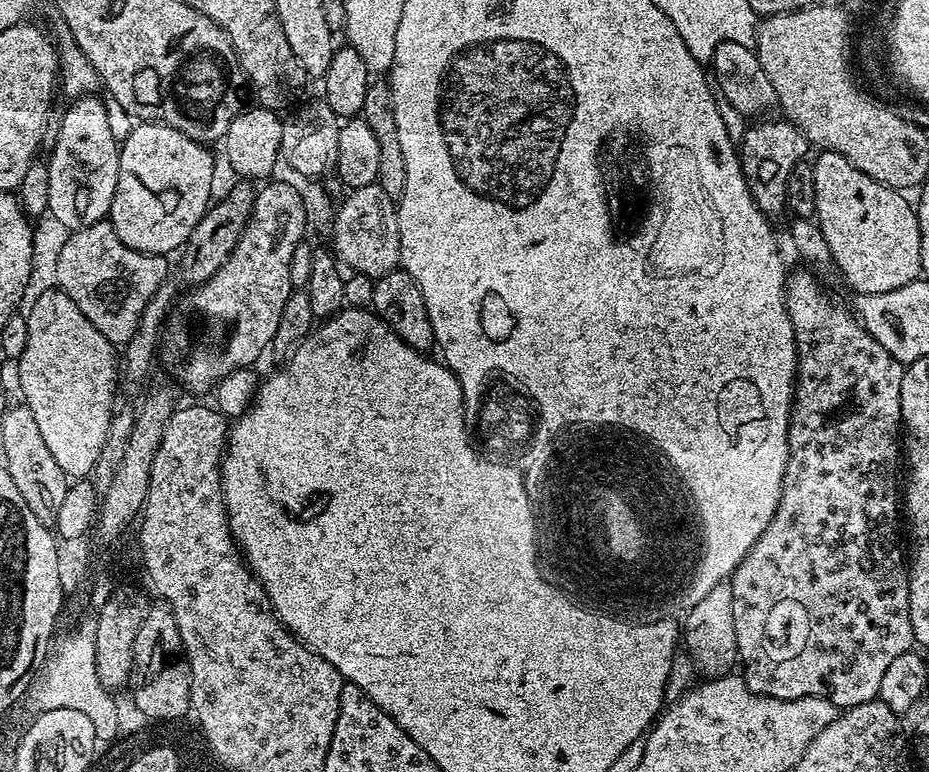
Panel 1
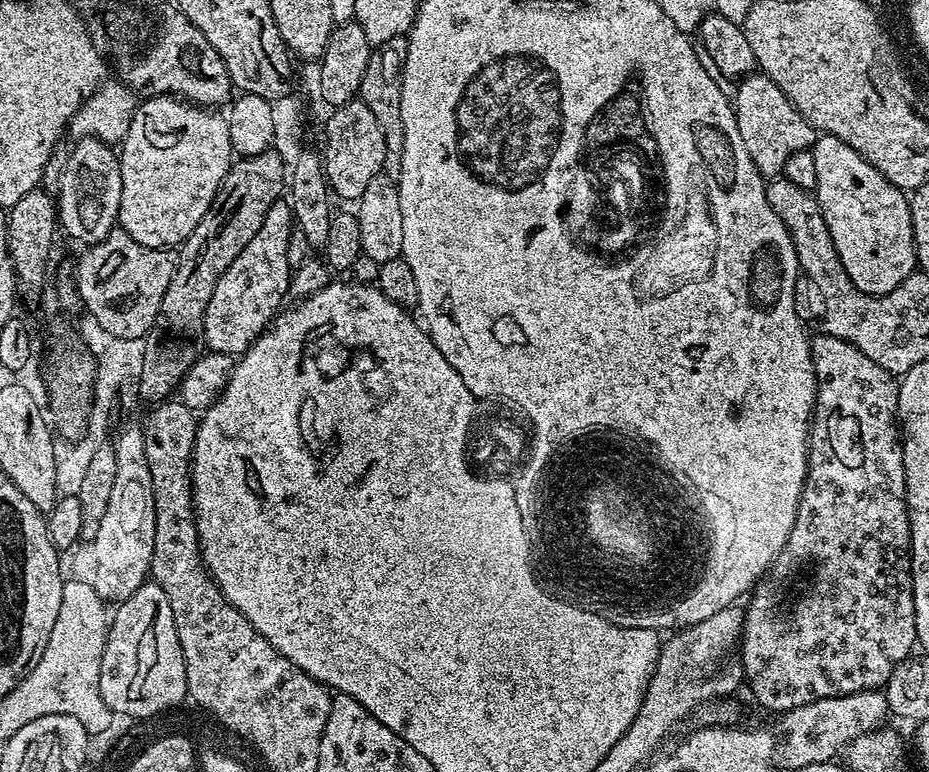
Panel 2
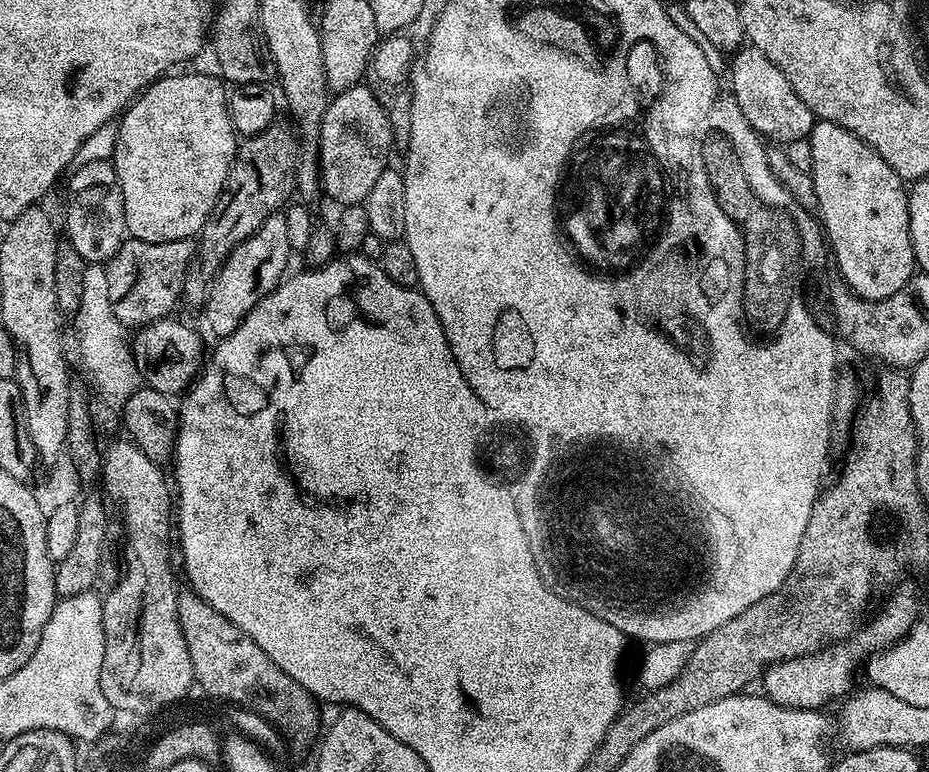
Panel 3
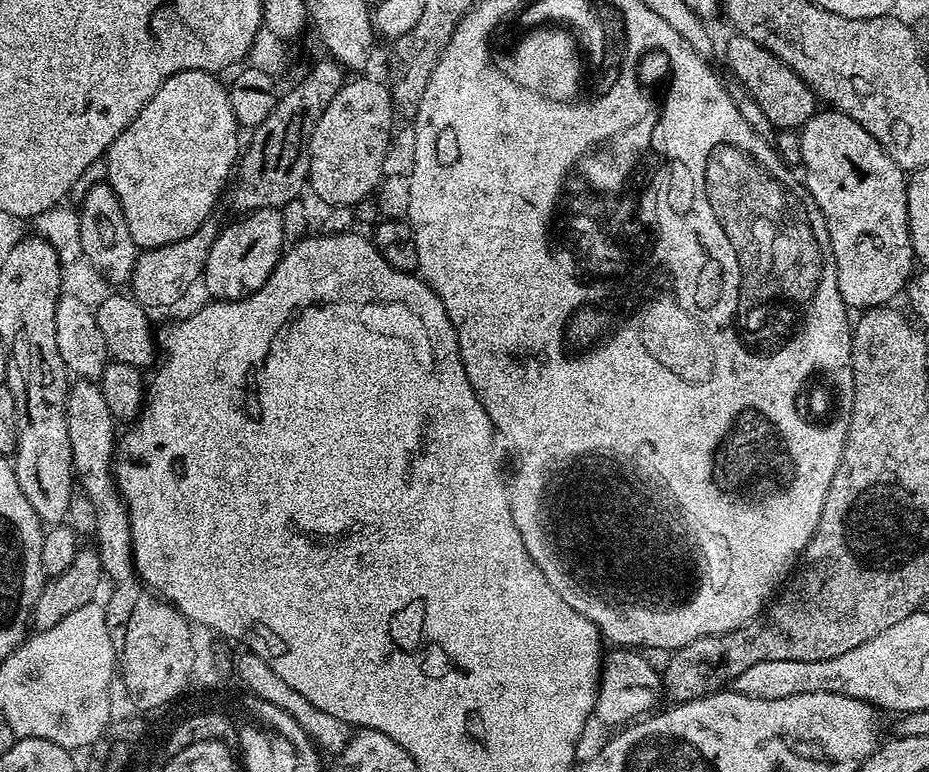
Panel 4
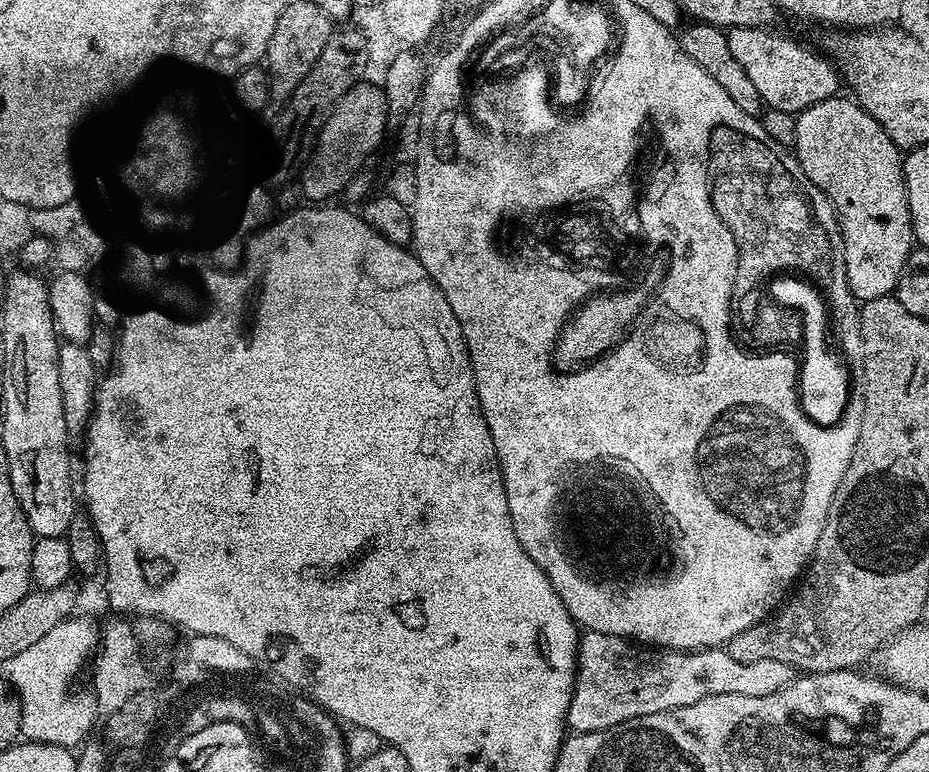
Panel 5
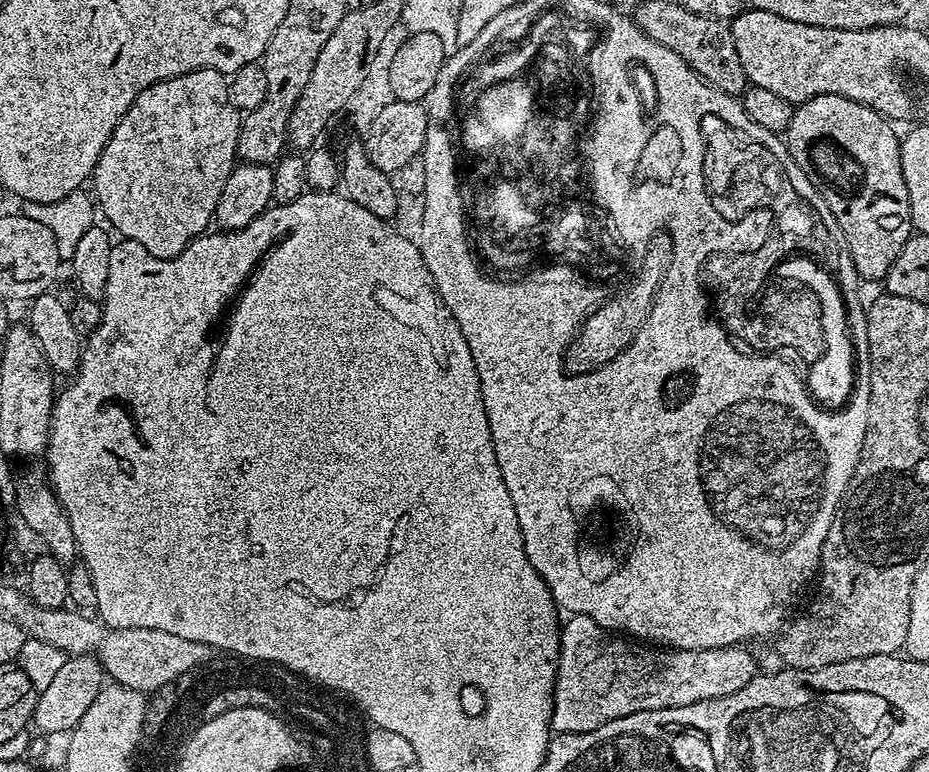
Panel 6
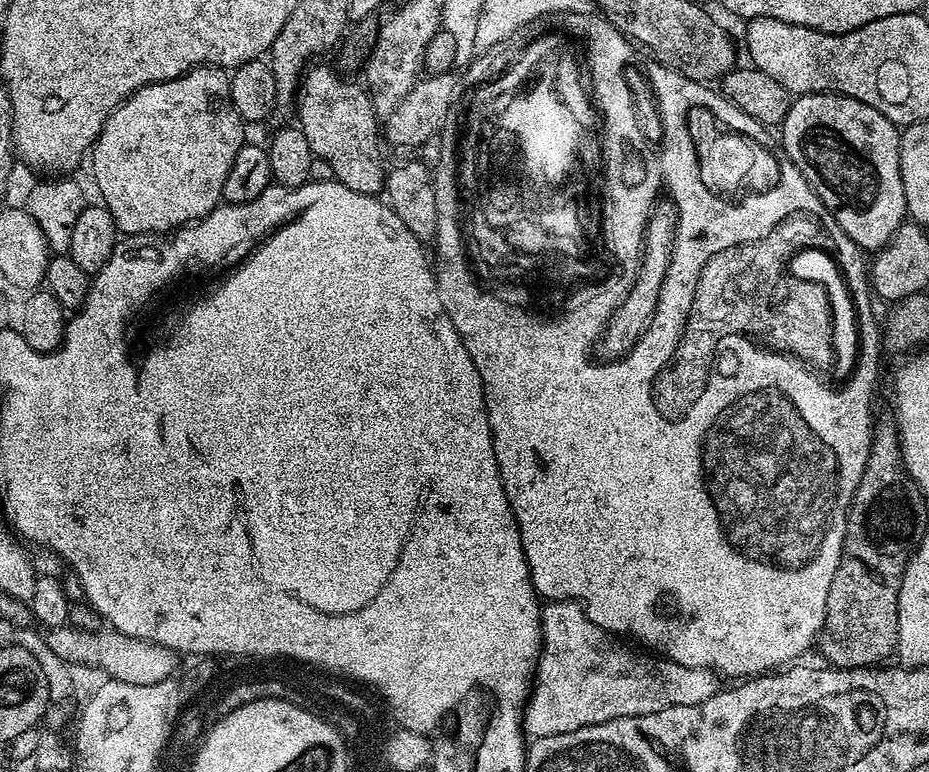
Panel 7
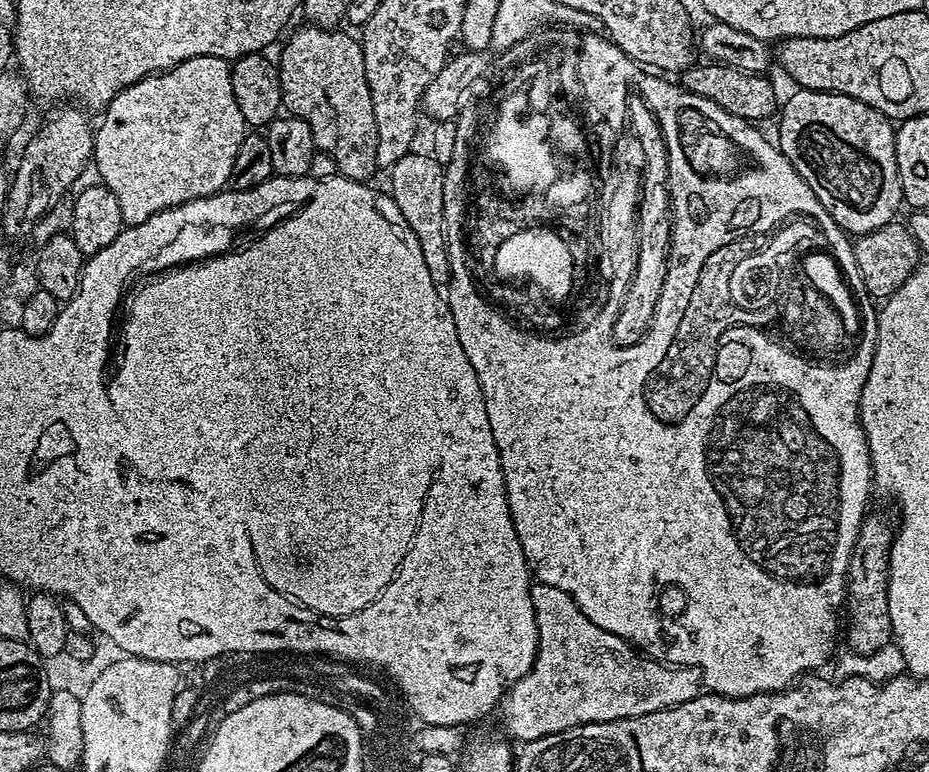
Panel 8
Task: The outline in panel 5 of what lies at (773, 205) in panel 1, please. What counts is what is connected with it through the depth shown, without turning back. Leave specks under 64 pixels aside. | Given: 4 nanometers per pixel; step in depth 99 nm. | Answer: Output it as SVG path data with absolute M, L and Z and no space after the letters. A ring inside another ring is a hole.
M771 27L729 28L726 32L731 53L742 64L768 108L799 114L841 91L842 77L827 55L819 56L794 37L772 31L776 30Z

